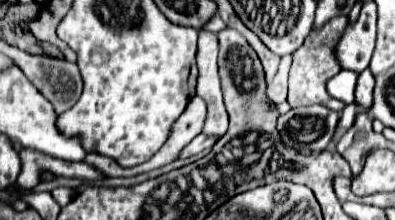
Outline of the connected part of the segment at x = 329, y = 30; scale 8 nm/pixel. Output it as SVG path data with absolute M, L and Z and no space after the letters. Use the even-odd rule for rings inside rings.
M346 16L332 18L322 30L318 30L318 34L314 34L314 30L312 30L310 36L304 40L304 44L294 52L294 62L290 68L290 88L288 88L288 104L292 108L310 106L310 104L324 104L336 112L342 112L346 108L346 104L342 100L336 100L326 92L326 80L342 70L340 62L336 58L336 46L338 46L338 40L342 38L346 26L348 26Z

